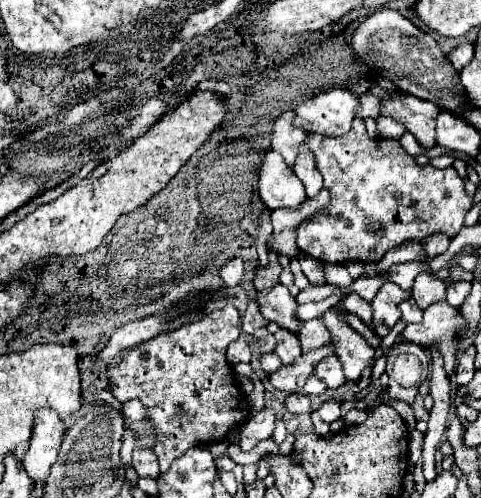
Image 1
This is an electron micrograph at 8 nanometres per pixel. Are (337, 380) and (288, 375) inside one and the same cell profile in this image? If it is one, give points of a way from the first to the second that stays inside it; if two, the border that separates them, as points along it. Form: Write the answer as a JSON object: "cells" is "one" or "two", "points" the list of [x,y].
{"cells":"two","points":[[313,375],[314,366],[320,360],[323,360],[324,358],[326,358],[326,356],[334,355]]}

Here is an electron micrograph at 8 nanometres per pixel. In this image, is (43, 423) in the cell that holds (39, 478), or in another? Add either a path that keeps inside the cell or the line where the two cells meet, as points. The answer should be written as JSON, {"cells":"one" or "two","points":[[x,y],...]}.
{"cells":"one","points":[[40,451]]}

